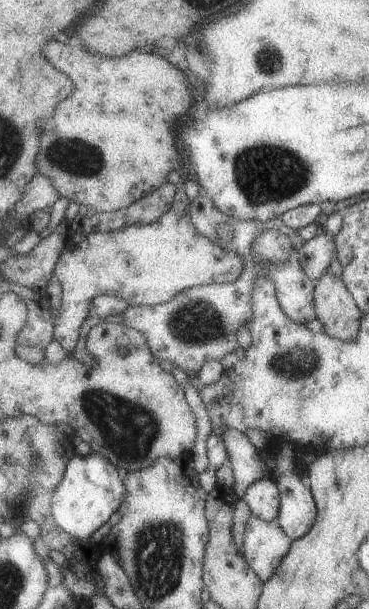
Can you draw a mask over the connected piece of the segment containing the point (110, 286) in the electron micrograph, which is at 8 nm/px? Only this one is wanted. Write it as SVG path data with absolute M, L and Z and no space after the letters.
M178 187L177 192L174 194L174 199L172 200L170 209L167 209L166 213L164 213L160 219L156 219L156 221L152 221L152 223L147 223L146 225L132 224L128 225L128 227L124 227L124 229L118 229L118 231L107 231L100 233L95 231L91 231L90 233L82 233L82 227L79 227L77 229L77 233L72 233L70 237L67 237L68 232L66 229L66 241L64 241L64 249L58 257L58 261L55 263L52 275L53 281L61 287L62 303L62 305L60 305L60 311L58 311L58 315L52 318L54 321L54 339L58 341L64 351L70 353L74 349L78 335L80 333L82 322L88 316L88 305L90 305L91 299L94 299L94 297L97 295L108 294L113 295L114 297L119 297L120 299L124 299L124 301L128 303L129 306L155 306L170 300L171 297L174 297L175 293L178 293L183 289L190 289L190 287L205 286L208 284L230 283L231 281L236 281L236 279L238 279L242 269L242 261L240 261L240 257L238 257L236 253L228 251L228 249L222 249L222 247L218 247L216 243L212 243L212 241L210 241L206 236L203 236L201 233L198 233L196 229L194 229L194 226L192 223L190 223L190 217L188 217L189 205L190 201L186 197L185 191L182 189L182 187Z

